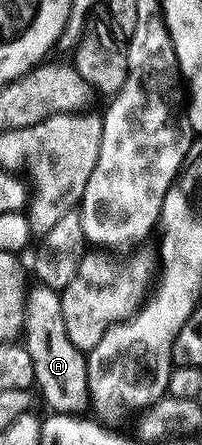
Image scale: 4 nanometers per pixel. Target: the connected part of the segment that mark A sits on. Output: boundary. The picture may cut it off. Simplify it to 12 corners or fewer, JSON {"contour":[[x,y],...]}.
{"contour":[[61,295],[26,301],[24,343],[41,401],[90,408],[87,353],[68,338]]}

